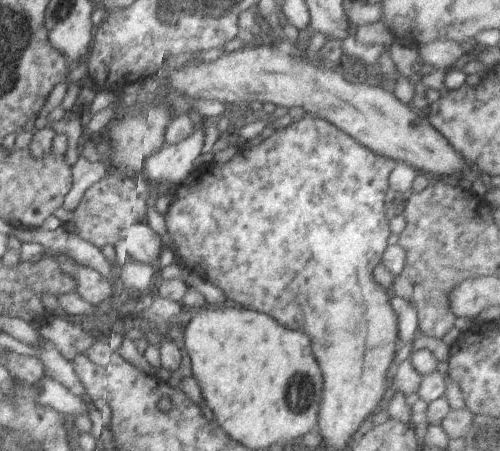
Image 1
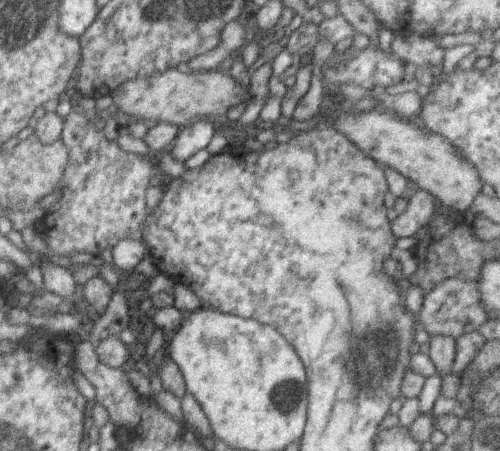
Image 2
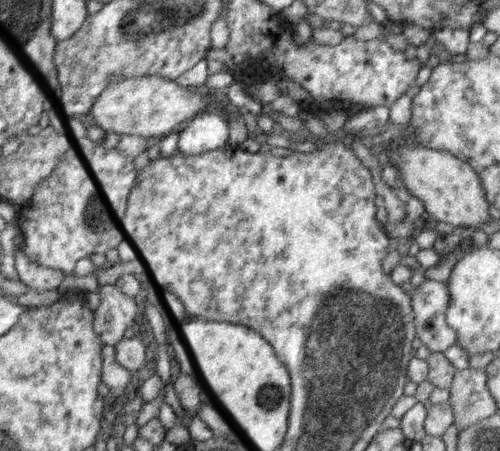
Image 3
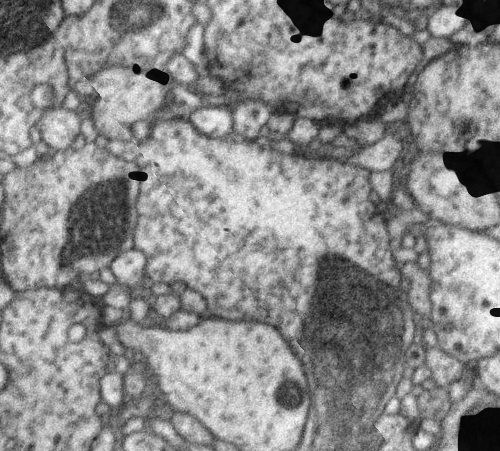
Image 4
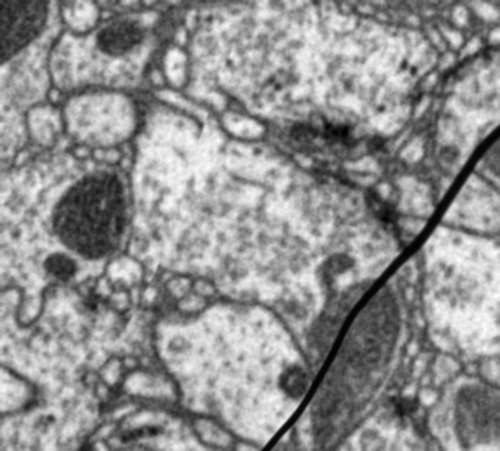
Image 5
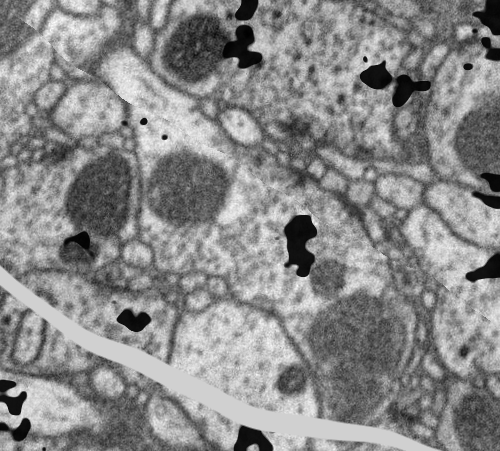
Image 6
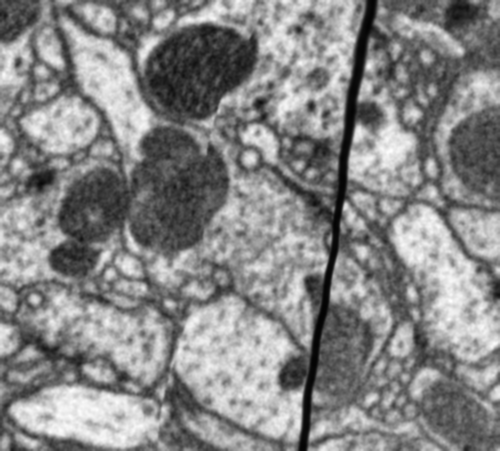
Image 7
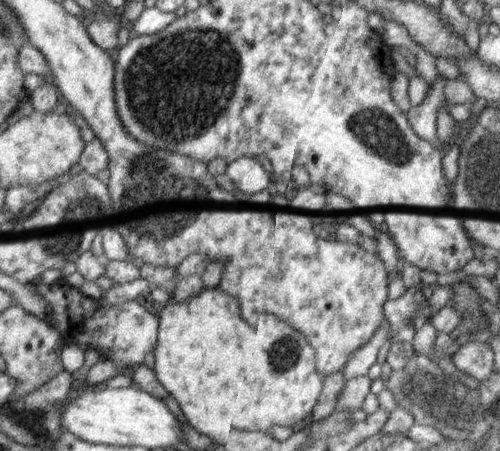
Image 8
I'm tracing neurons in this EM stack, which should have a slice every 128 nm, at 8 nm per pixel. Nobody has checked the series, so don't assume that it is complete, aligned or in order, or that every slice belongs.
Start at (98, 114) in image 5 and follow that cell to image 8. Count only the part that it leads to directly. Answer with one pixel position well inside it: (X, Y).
(38, 149)

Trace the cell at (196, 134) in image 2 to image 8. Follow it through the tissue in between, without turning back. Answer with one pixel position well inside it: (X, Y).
(247, 175)

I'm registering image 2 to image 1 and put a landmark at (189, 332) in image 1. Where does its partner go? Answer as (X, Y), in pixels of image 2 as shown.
(187, 339)

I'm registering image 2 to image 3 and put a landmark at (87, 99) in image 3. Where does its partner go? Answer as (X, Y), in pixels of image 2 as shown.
(99, 90)

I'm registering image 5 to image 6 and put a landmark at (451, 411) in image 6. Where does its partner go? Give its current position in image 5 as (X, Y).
(438, 394)

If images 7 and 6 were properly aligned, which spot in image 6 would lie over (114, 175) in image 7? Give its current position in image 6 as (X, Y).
(122, 163)

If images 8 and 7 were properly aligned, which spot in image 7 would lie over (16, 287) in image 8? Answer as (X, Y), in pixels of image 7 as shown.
(22, 303)

